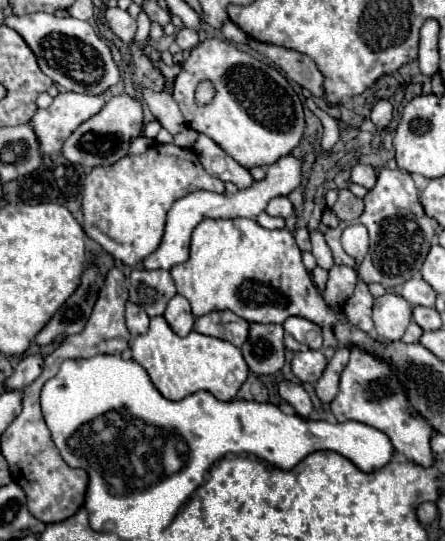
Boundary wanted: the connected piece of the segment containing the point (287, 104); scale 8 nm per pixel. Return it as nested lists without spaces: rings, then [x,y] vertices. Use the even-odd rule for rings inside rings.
[[[218,38],[204,40],[190,50],[188,60],[182,62],[182,72],[174,80],[174,100],[180,106],[188,128],[210,136],[228,156],[232,156],[244,168],[274,164],[282,156],[290,154],[298,146],[298,142],[304,134],[302,102],[296,96],[296,92],[292,90],[292,86],[286,82],[286,78],[276,68],[254,60],[248,52],[232,46],[230,42],[218,40]],[[202,80],[210,80],[216,90],[214,100],[206,106],[198,106],[194,100],[196,86]]]

